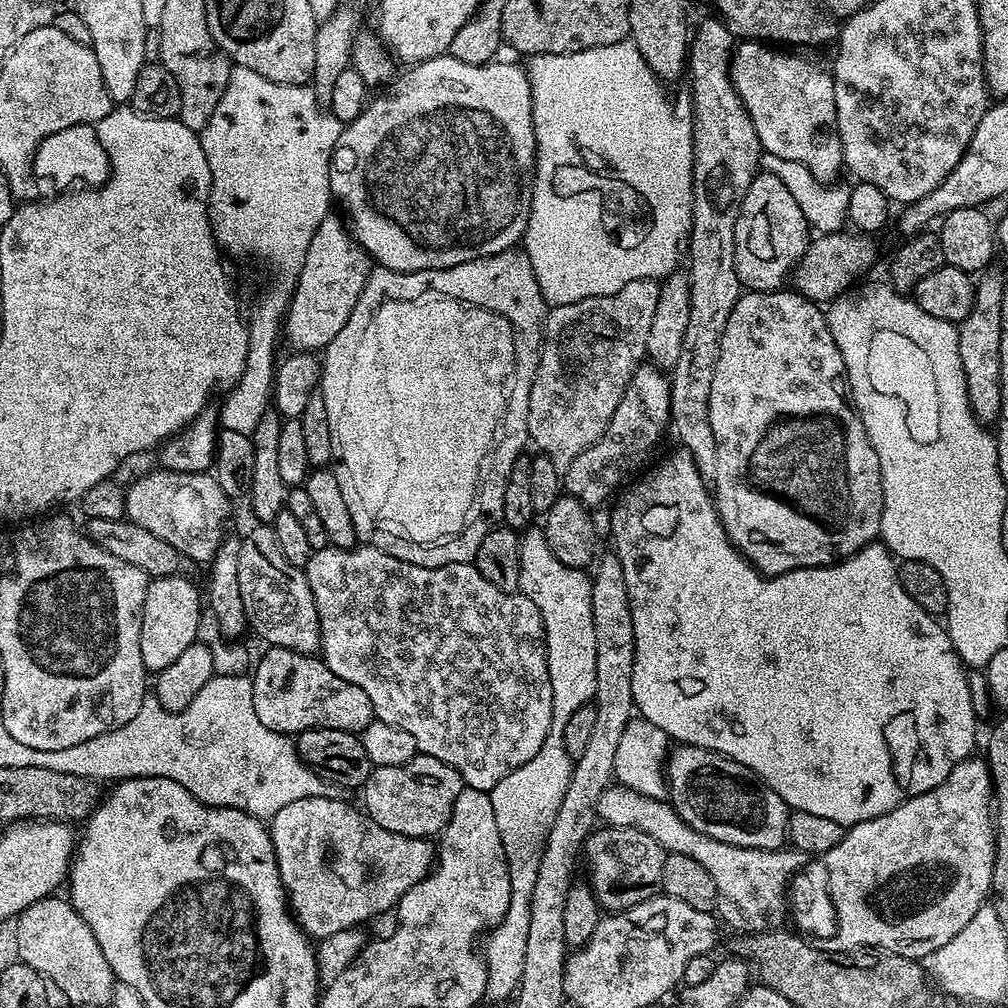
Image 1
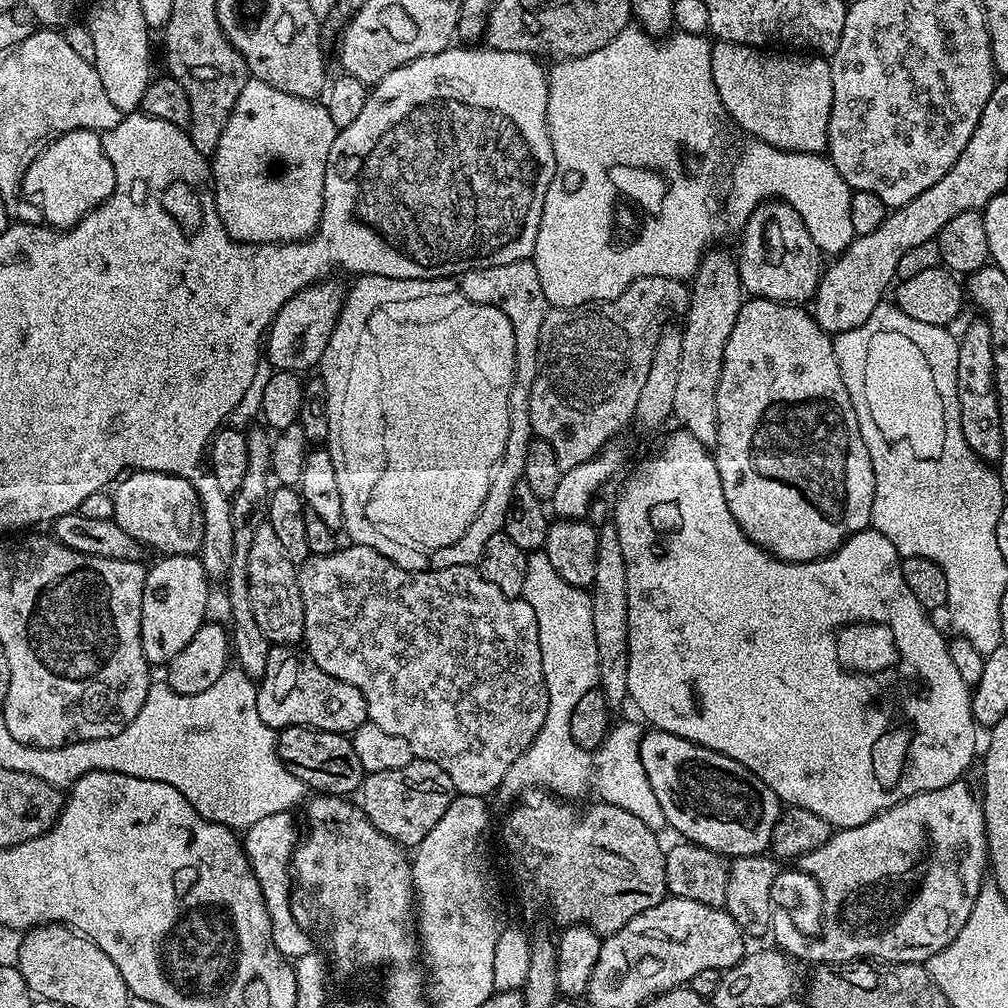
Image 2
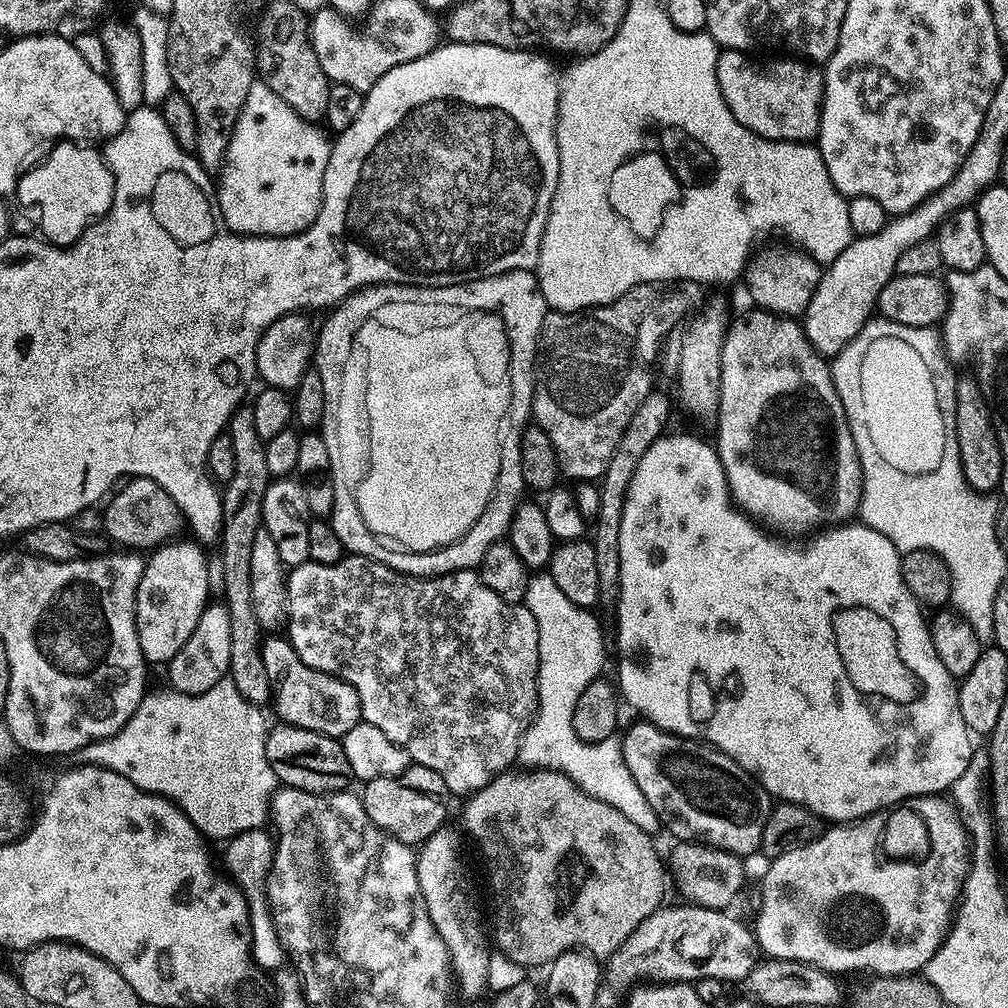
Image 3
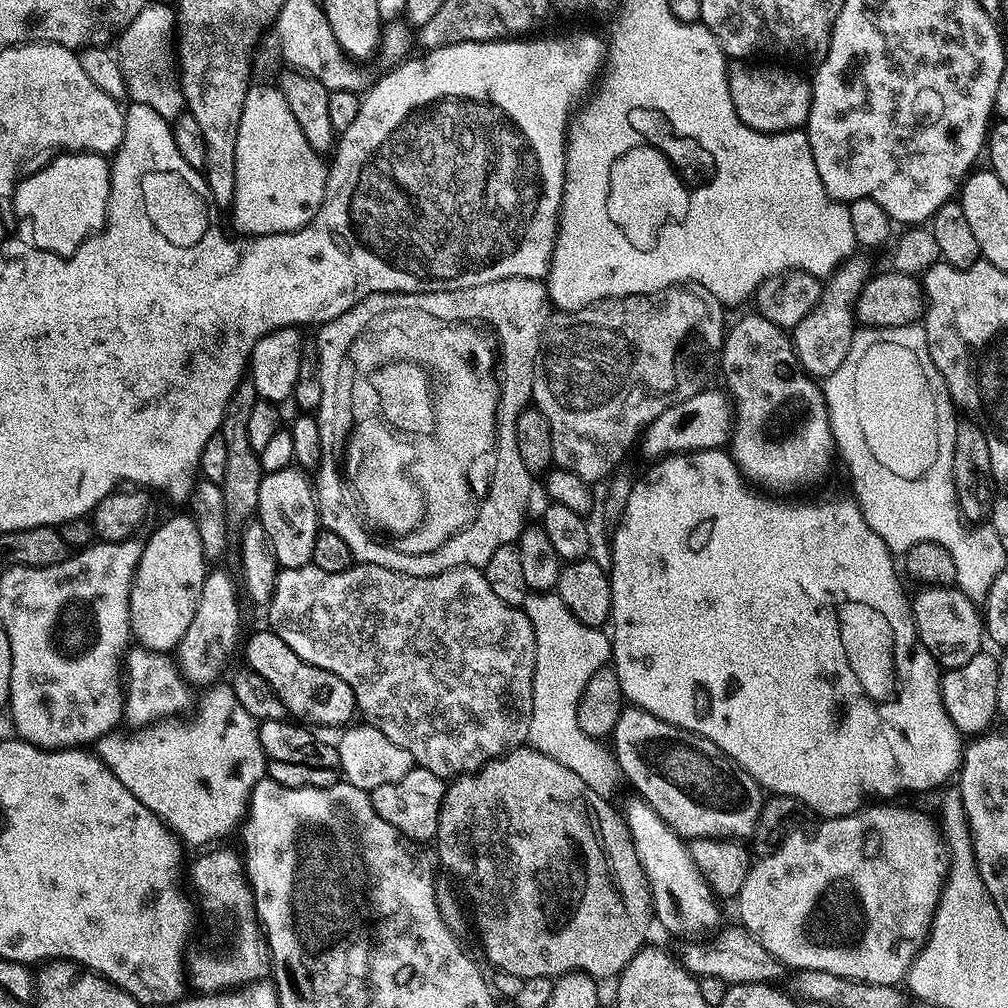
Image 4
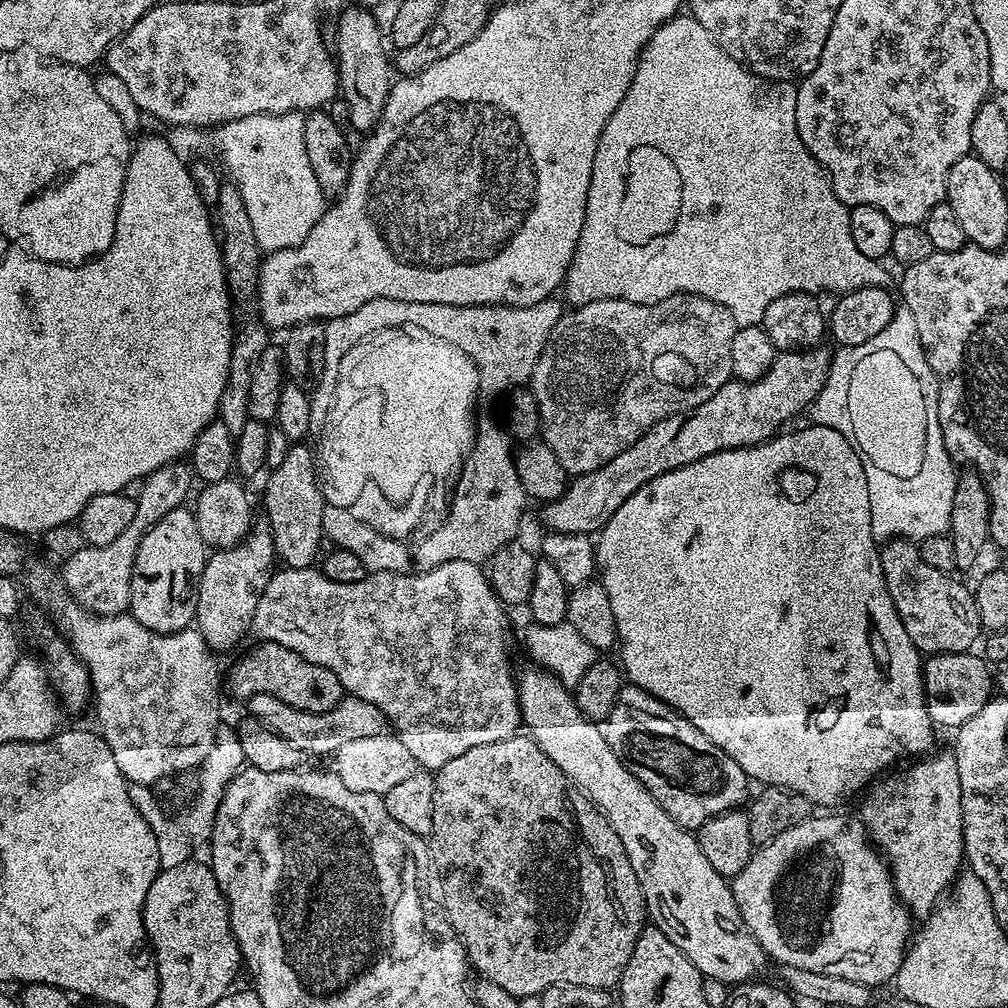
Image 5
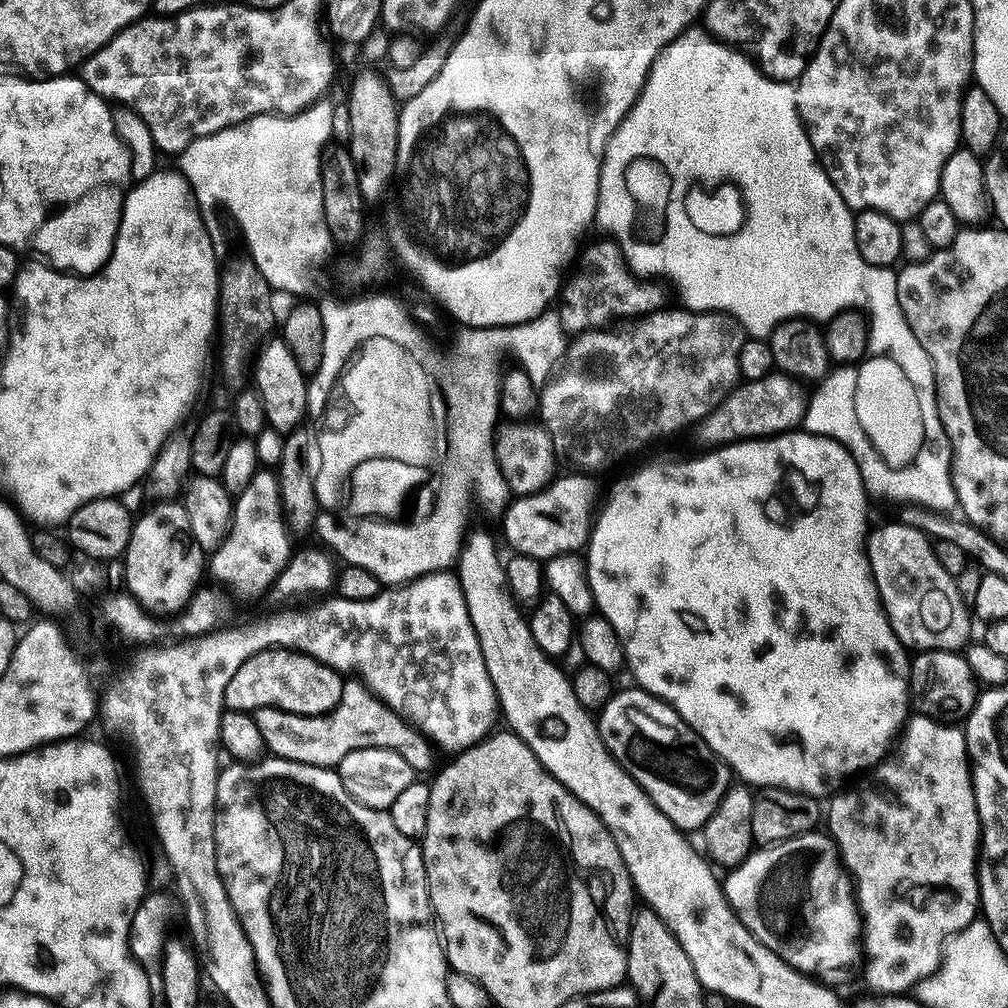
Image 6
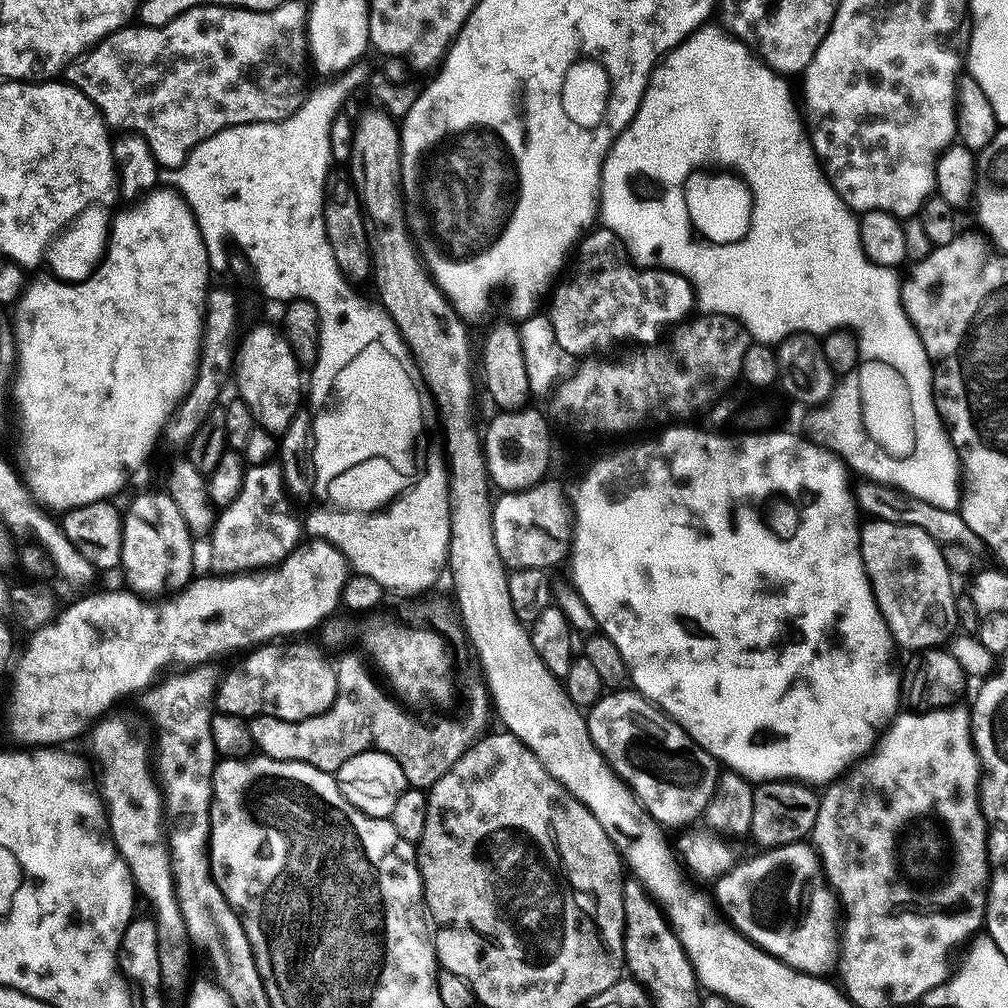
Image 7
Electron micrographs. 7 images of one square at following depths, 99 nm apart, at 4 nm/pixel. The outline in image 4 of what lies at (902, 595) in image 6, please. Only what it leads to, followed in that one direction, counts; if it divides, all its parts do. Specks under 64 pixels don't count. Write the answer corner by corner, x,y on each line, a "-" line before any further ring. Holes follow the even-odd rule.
924,586
919,591
921,592
917,596
911,597
911,601
912,617
922,646
930,650
941,669
957,668
970,662
970,658
982,650
983,644
980,643
985,643
986,640
981,609
956,586

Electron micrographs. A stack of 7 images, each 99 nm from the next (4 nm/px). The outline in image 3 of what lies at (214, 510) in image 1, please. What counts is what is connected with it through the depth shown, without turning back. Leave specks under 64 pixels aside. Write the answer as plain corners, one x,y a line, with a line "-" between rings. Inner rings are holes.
145,476
135,477
126,490
111,493
110,499
103,505
102,515
103,531
116,543
113,545
123,546
128,550
155,549
171,541
179,533
176,531
180,524
182,528
182,513
174,498
170,498
170,494
166,494
166,490
158,486
158,482

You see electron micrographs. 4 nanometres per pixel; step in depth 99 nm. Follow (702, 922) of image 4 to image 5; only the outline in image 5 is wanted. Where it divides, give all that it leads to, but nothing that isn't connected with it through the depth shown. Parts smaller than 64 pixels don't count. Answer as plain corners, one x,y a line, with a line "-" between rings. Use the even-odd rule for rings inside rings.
529,667
529,672
519,673
518,691
520,694
520,718
527,735
536,741
542,749
571,779
572,783
599,808
600,813
607,818
610,826
614,826
614,834
622,838
622,846
626,850
626,858
630,858
630,866
634,866
634,874
640,883
644,895
644,907
651,923
661,928
690,958
700,975
709,980
720,980
723,984
735,986
752,982
764,968
766,953
764,947
752,937
752,931
746,926
742,914
736,905
729,881
706,862
706,854
698,846
695,835
673,822
670,814
662,810
646,786
630,774
630,770
618,758
618,754
605,738
599,723
587,720
578,710
575,695
552,673
539,667

